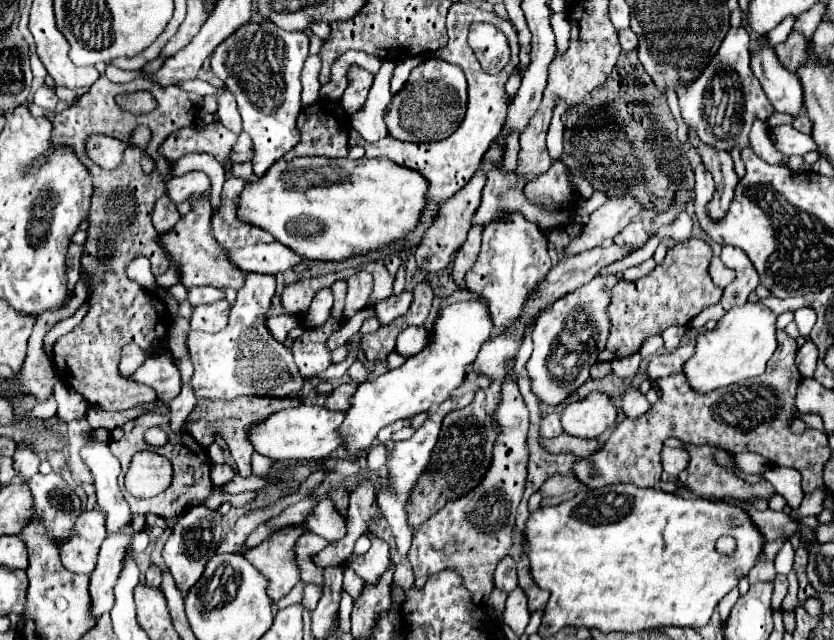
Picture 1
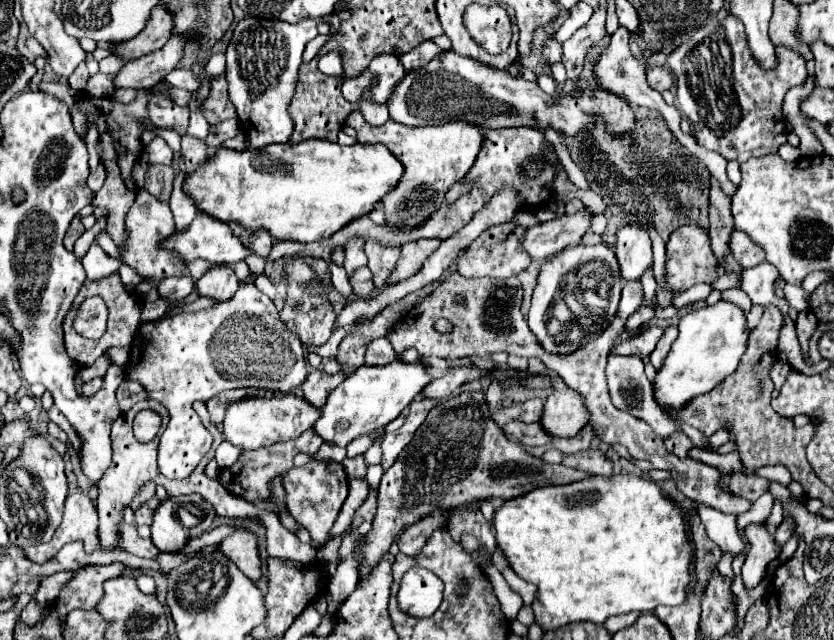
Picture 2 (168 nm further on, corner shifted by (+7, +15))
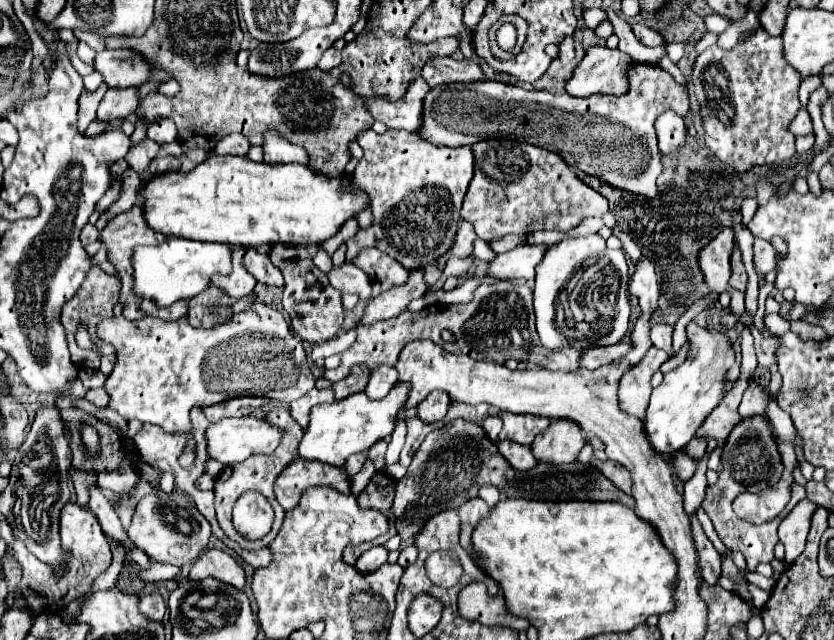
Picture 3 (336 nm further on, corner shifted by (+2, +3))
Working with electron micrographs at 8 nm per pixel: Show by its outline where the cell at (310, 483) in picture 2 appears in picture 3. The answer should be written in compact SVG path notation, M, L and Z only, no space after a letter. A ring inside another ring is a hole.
M293 460L287 464L275 480L275 498L283 510L295 508L301 492L309 486L331 486L339 492L349 492L349 476L345 468L335 468L329 464L317 464L309 460Z

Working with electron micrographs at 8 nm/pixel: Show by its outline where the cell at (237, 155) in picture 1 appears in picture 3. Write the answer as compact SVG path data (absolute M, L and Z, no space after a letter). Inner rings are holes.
M229 134L217 144L215 152L223 154L223 156L227 156L227 154L229 156L245 156L249 152L249 148L251 148L251 144L243 134Z

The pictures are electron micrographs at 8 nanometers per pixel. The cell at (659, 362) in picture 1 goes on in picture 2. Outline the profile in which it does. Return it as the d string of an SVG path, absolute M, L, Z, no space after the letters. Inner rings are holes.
M652 326L652 328L648 328L644 334L640 334L640 336L636 336L636 338L630 338L630 340L618 344L614 352L616 352L616 354L626 354L626 356L646 358L646 356L652 354L652 350L656 348L656 344L658 344L658 340L662 338L662 334L664 334L664 328Z

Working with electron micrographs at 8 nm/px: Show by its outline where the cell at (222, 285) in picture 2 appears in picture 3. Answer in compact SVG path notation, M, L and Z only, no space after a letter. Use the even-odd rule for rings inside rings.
M245 246L231 248L231 264L233 264L231 272L227 276L215 274L211 280L213 284L217 284L221 290L225 290L233 298L241 298L241 296L251 294L255 284L257 284L257 280L253 280L253 276L243 266L243 254L245 252L247 252Z

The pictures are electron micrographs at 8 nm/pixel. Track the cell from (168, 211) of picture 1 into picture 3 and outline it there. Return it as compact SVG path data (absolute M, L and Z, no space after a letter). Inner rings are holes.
M157 156L151 164L149 164L149 174L161 174L167 170L179 170L181 168L181 160L175 156Z

